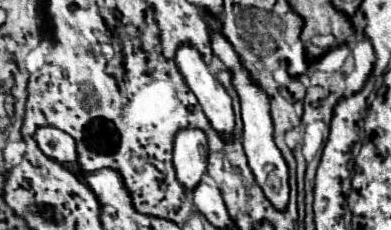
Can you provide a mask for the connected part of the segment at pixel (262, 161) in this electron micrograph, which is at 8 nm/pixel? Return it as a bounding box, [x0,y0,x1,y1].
[210,21,290,211]

